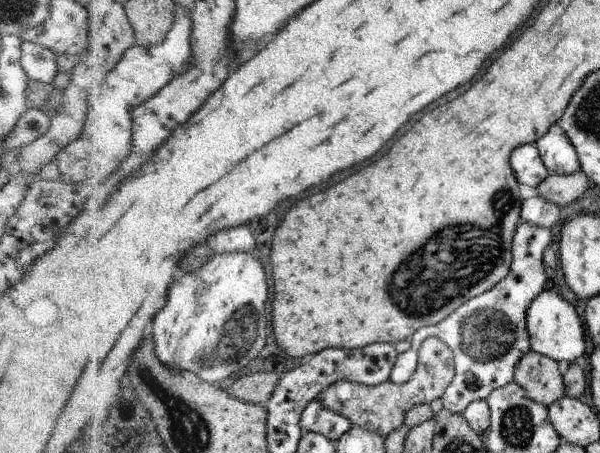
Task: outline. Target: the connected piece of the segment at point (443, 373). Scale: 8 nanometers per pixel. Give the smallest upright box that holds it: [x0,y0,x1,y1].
[318,336,455,436]

